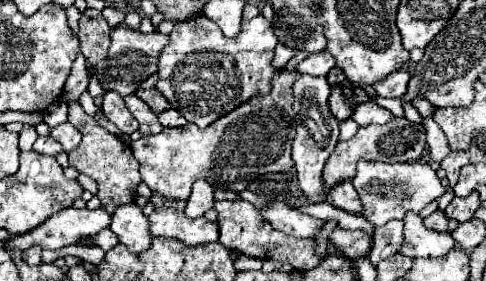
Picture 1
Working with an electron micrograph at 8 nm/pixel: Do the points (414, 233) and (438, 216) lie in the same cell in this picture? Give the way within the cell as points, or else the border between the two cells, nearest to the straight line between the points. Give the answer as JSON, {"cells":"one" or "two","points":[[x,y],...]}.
{"cells":"two","points":[[423,218],[423,223],[425,224],[425,227],[428,227],[433,231],[448,232]]}

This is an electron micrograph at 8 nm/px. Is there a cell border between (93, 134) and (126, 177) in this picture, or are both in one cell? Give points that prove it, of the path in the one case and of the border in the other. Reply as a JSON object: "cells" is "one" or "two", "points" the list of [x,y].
{"cells":"one","points":[[100,164]]}

